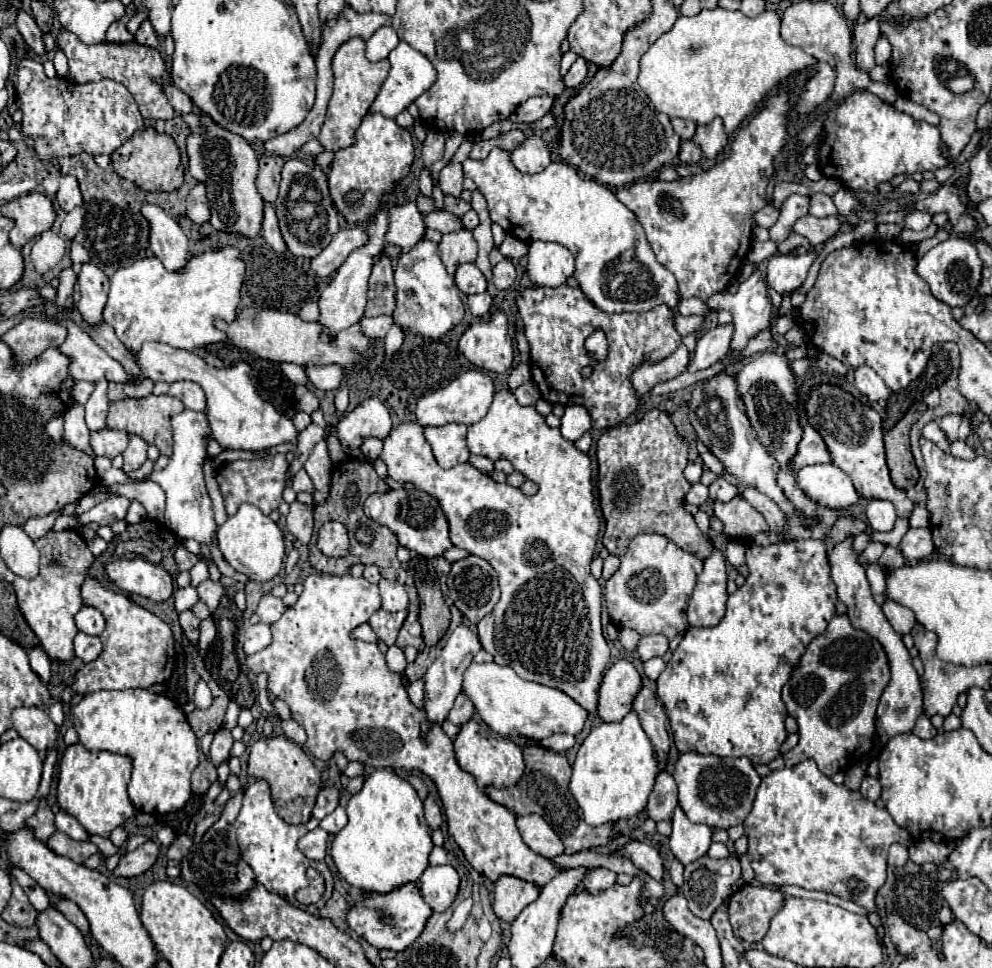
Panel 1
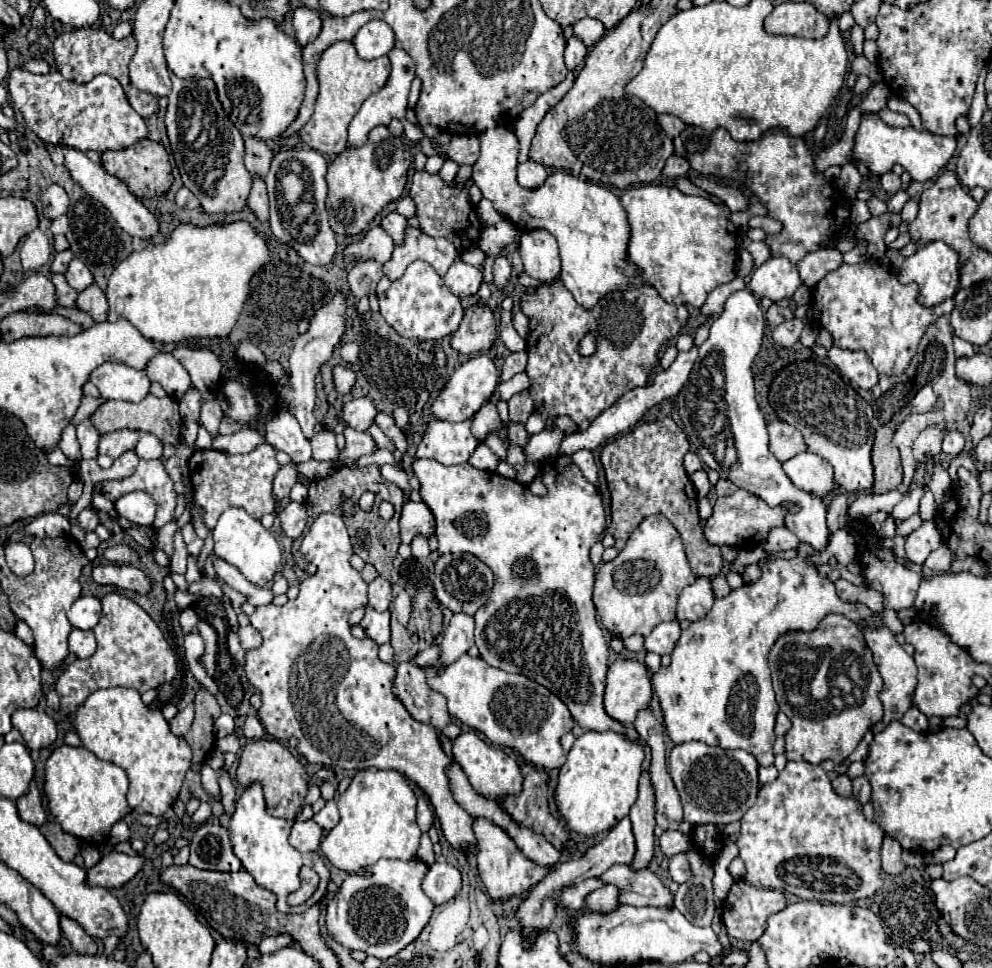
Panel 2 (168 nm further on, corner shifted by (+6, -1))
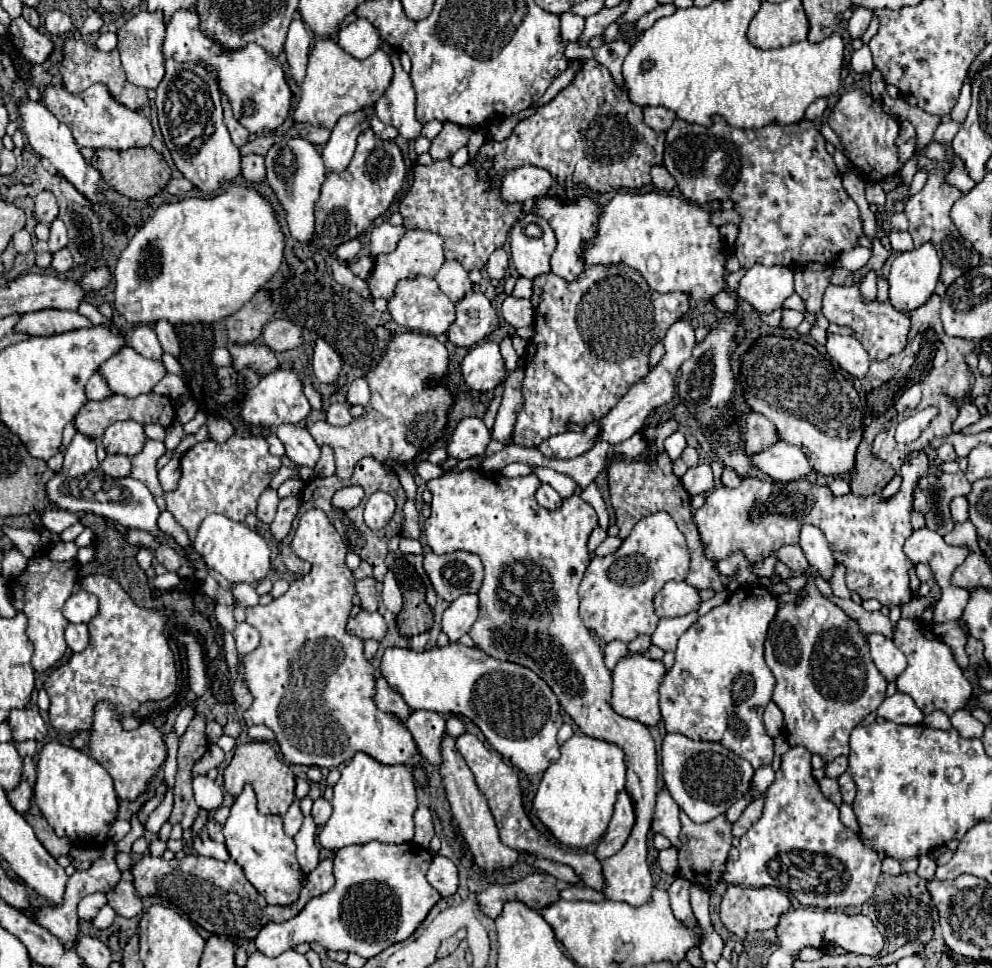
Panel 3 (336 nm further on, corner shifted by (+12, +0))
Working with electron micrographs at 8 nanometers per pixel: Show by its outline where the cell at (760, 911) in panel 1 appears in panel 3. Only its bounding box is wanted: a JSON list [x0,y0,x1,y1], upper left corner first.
[721,887,791,939]

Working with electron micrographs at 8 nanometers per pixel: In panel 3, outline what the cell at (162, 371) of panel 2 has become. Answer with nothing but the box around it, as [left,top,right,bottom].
[127,325,161,359]

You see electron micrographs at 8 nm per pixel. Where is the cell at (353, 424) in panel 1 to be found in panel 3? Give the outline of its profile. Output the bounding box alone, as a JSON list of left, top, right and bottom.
[325,403,351,425]

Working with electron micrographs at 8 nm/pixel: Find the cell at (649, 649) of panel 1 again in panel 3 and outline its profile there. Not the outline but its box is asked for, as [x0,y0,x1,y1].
[651,611,699,651]

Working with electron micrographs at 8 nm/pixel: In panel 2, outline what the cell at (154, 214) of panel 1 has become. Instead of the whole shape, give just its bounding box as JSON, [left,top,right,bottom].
[57,146,159,240]

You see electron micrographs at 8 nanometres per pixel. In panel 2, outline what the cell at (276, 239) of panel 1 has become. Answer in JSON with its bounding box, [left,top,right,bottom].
[247,178,269,224]

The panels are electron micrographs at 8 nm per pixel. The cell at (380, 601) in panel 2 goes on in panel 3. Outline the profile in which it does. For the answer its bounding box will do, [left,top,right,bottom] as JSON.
[355,577,379,611]

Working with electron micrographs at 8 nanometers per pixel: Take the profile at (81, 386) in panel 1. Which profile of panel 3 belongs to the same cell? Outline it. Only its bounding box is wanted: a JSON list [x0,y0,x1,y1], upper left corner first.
[85,371,111,401]

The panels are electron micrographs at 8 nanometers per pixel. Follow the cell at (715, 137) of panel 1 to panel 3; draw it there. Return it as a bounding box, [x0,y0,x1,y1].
[663,119,863,269]

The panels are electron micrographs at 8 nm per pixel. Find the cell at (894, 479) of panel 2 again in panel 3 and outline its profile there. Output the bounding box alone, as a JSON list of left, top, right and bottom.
[849,414,895,497]

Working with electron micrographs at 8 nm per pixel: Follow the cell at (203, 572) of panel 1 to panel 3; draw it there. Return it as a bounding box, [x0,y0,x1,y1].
[165,435,281,539]

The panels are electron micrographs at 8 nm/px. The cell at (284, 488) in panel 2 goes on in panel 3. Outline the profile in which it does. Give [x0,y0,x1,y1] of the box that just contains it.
[257,489,279,523]

